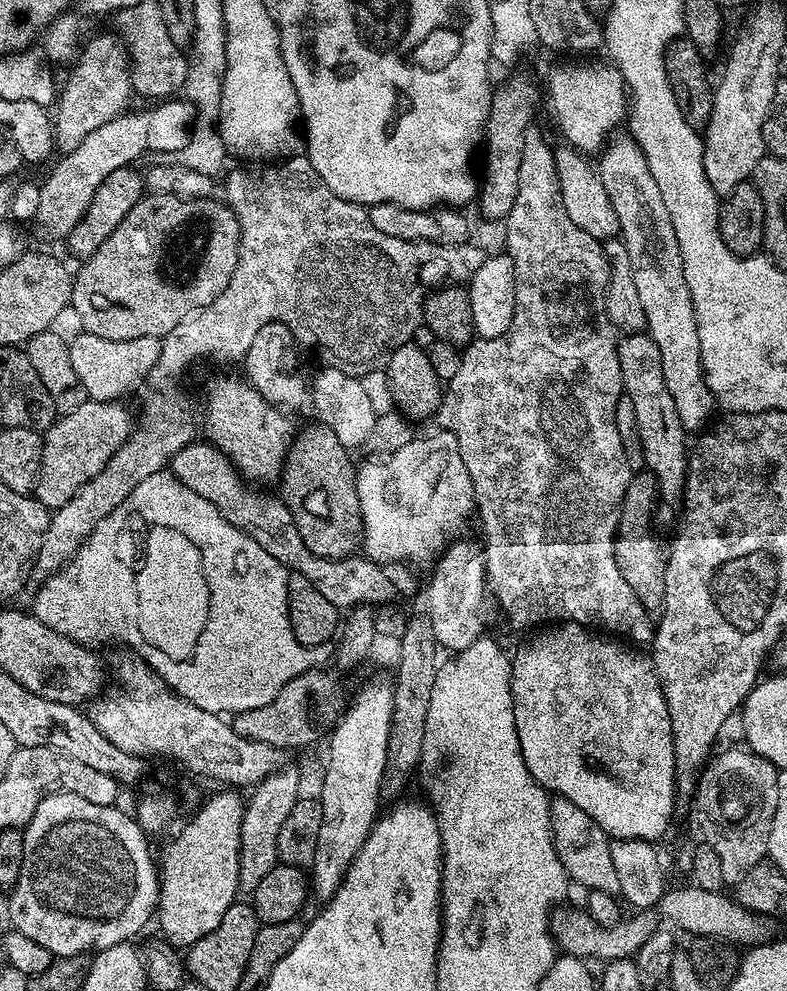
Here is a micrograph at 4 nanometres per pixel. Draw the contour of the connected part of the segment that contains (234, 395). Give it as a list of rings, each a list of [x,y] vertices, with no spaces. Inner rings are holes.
[[[216,376],[209,382],[204,396],[202,432],[208,435],[207,443],[215,444],[231,460],[241,477],[257,480],[252,482],[260,486],[268,486],[264,484],[275,480],[277,483],[283,477],[284,460],[298,435],[297,425],[292,425],[293,417],[289,413],[266,402],[252,384],[236,376]]]

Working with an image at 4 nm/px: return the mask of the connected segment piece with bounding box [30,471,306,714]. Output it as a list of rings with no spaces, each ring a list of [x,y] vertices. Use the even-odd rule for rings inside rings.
[[[167,471],[156,472],[151,480],[138,482],[130,496],[124,502],[106,514],[102,522],[88,535],[88,539],[75,556],[60,569],[53,572],[47,581],[39,585],[36,600],[30,605],[32,615],[39,616],[40,621],[50,626],[58,634],[85,645],[88,640],[108,640],[113,636],[117,645],[125,649],[134,650],[136,655],[142,656],[147,664],[159,672],[163,680],[168,681],[171,688],[175,688],[179,696],[185,696],[194,706],[202,706],[202,710],[217,714],[235,714],[254,710],[256,704],[265,704],[272,700],[274,694],[288,680],[293,680],[300,671],[305,669],[304,656],[306,652],[301,644],[297,644],[294,634],[288,626],[288,577],[289,571],[282,567],[270,554],[262,550],[254,542],[254,538],[245,536],[242,530],[232,527],[224,520],[223,514],[216,510],[214,502],[206,502],[206,498],[195,496],[194,490],[184,488],[182,482],[170,478]]]

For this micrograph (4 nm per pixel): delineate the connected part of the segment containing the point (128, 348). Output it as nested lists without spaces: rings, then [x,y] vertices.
[[[81,331],[80,336],[71,337],[70,366],[74,366],[74,374],[78,382],[82,382],[85,397],[89,400],[115,400],[132,392],[145,379],[152,375],[152,368],[158,362],[160,353],[159,336],[146,338],[130,338],[129,340],[111,340],[98,338],[98,334]]]

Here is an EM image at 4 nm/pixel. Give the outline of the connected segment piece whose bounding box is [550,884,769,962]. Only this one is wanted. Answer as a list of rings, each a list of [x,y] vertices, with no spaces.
[[[688,884],[686,888],[667,889],[659,900],[656,912],[652,910],[636,910],[632,917],[621,918],[615,924],[602,925],[587,911],[579,912],[576,908],[564,908],[560,906],[553,911],[550,917],[550,927],[555,939],[557,949],[561,953],[570,956],[589,958],[593,956],[599,962],[610,960],[627,960],[635,957],[636,952],[644,942],[657,930],[658,921],[656,914],[668,919],[667,925],[674,929],[682,928],[690,932],[692,936],[718,939],[731,944],[744,944],[743,947],[751,947],[765,943],[769,939],[769,921],[763,916],[746,910],[737,901],[724,892],[714,892],[697,888]]]

